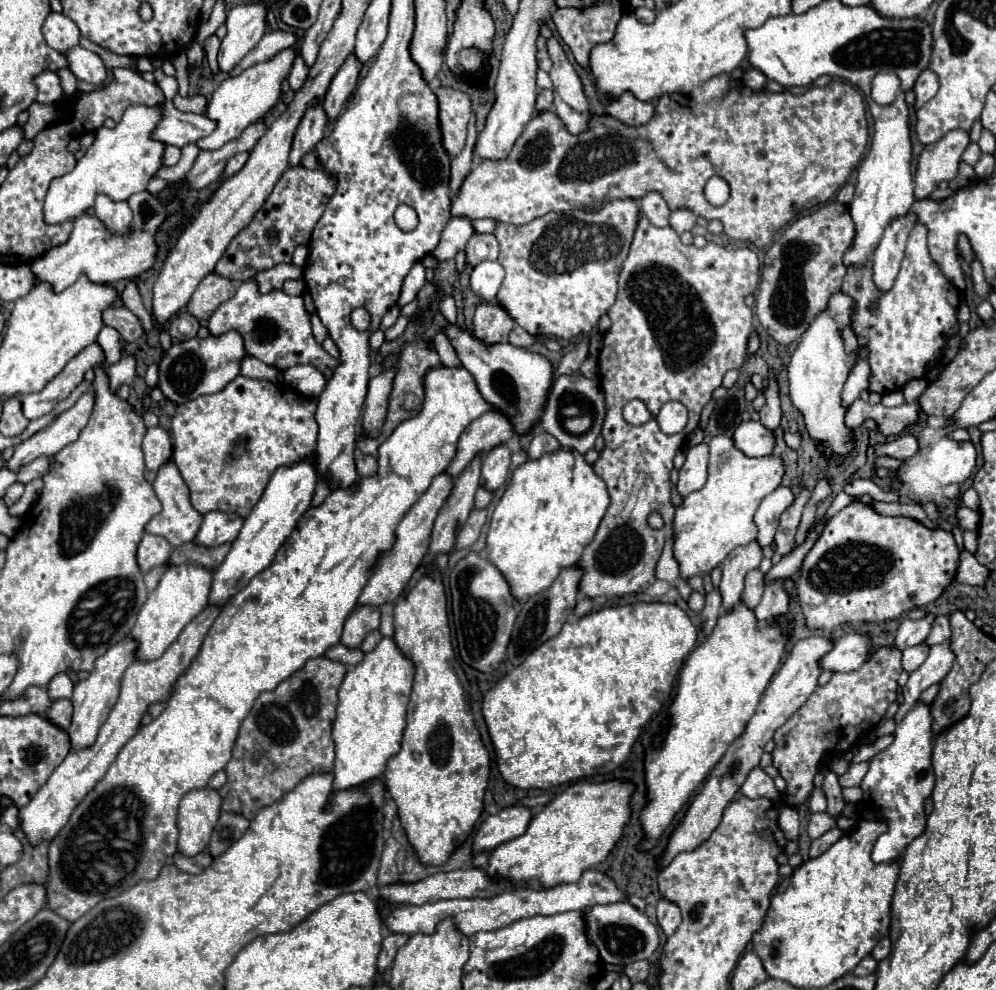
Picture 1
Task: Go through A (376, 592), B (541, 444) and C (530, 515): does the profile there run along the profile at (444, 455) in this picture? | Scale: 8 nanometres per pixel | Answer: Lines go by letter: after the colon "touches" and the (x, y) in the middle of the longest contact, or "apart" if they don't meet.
A: touches (395, 534)
B: apart
C: apart

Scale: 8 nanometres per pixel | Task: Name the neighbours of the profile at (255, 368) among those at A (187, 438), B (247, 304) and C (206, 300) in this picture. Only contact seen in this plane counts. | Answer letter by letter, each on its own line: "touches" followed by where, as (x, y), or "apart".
A: touches (261, 379)
B: touches (264, 362)
C: apart

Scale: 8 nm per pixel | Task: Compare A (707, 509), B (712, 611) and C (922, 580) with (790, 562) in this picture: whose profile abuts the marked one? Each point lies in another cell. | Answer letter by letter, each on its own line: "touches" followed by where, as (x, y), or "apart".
A: apart
B: apart
C: touches (812, 546)

